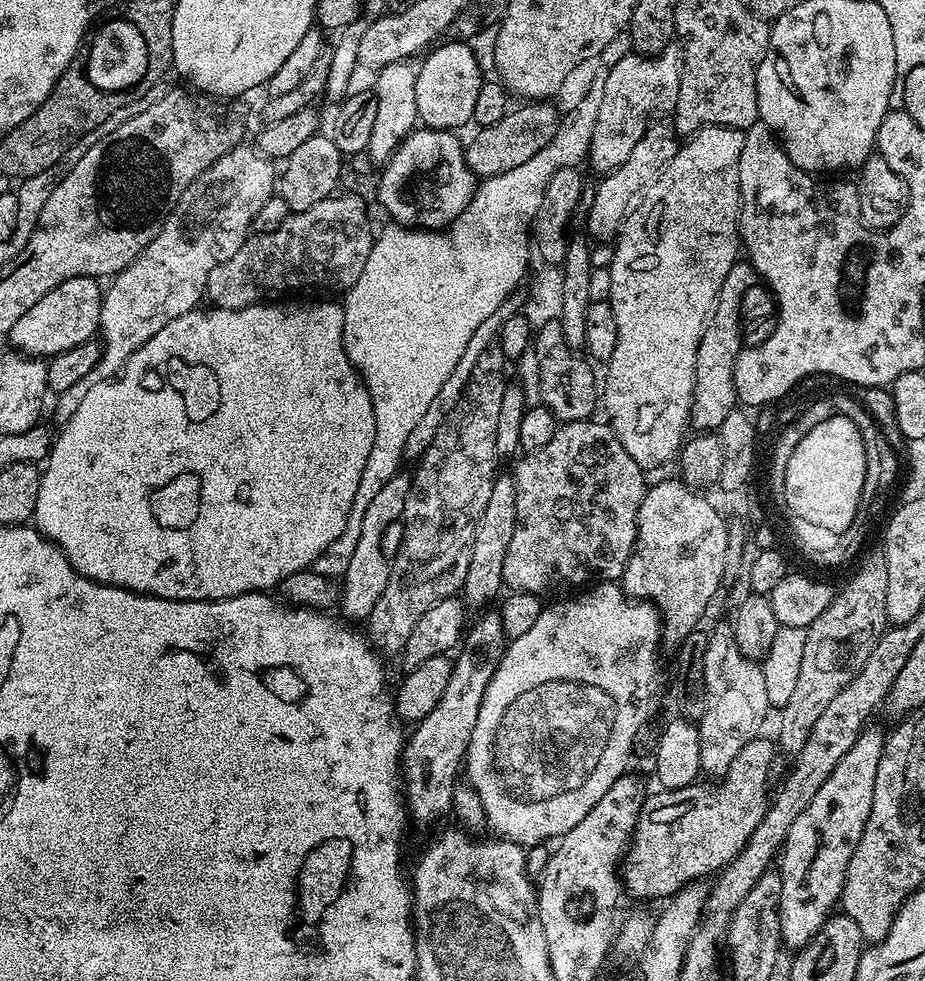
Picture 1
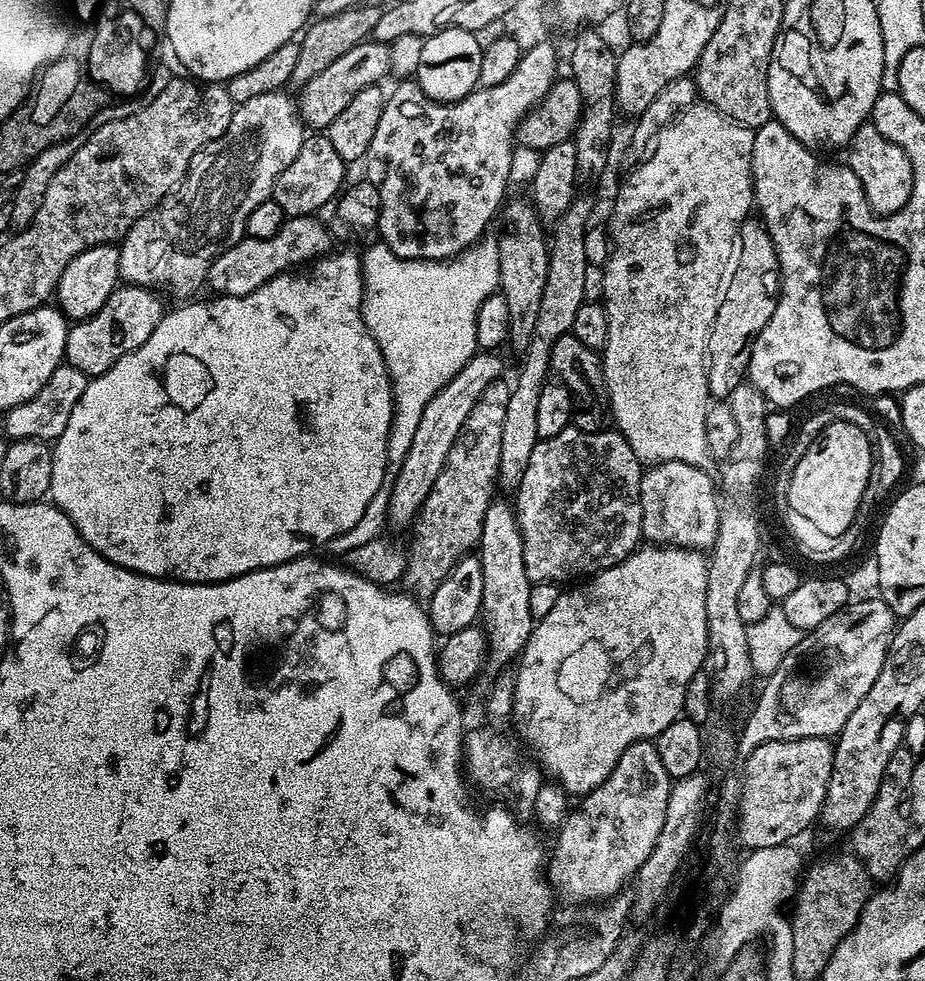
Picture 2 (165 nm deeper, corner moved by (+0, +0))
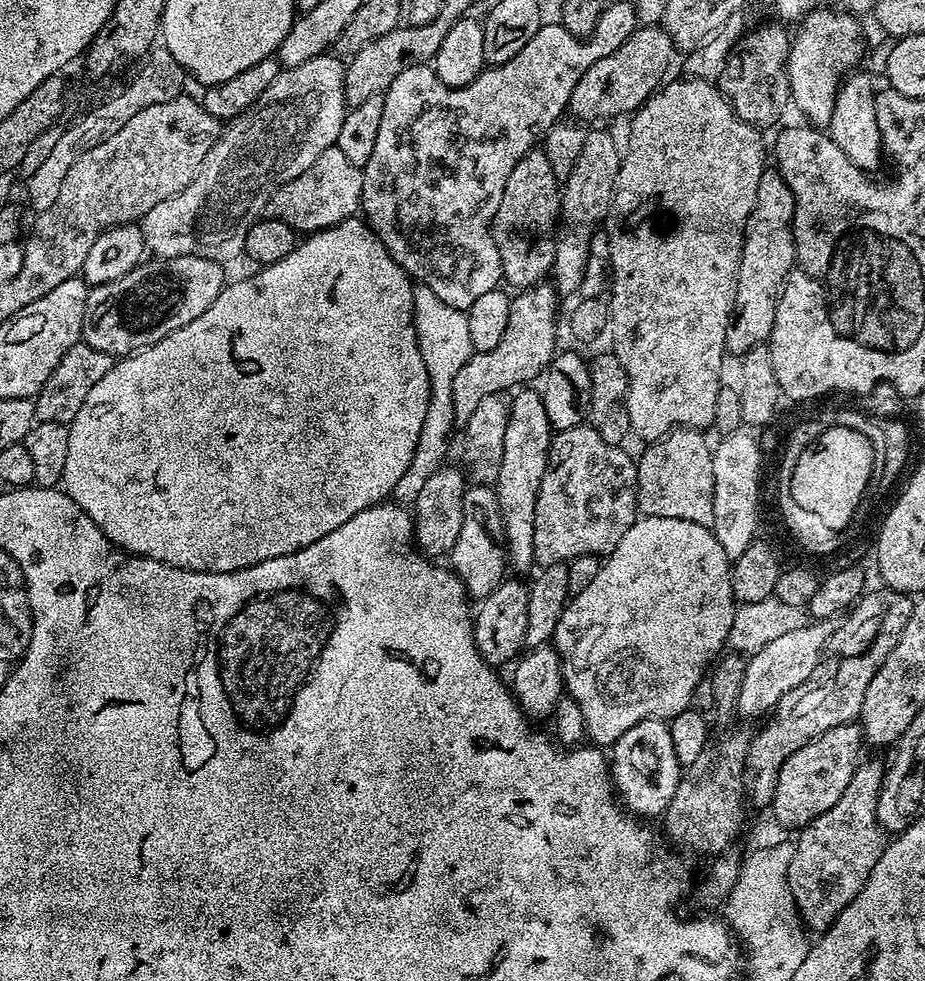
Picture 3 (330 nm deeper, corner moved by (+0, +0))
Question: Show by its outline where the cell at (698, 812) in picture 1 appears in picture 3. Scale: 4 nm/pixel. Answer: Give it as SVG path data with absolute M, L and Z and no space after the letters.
M853 722L834 726L834 730L826 730L826 734L814 738L814 742L806 742L802 750L794 750L794 754L790 754L790 758L786 758L786 762L782 762L778 770L774 798L770 801L771 815L777 823L788 830L799 830L805 828L814 818L818 818L818 814L826 814L826 810L830 810L830 806L834 806L834 802L842 798L846 786L850 786L850 778L854 778L856 767L862 763L860 751L863 748L866 748L863 731L859 723Z

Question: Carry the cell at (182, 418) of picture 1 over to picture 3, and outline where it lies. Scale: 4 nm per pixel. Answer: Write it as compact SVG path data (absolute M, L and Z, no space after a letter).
M353 218L343 220L341 224L335 224L332 228L324 228L321 232L314 232L305 235L297 243L294 251L286 254L282 262L261 267L260 272L253 280L236 280L229 283L214 298L210 310L206 314L198 314L194 322L174 330L166 338L162 338L154 346L145 348L142 352L134 352L130 356L117 359L113 363L110 374L102 378L94 385L94 390L90 390L86 402L82 402L82 410L78 410L78 418L74 418L68 425L70 434L70 447L66 450L66 470L62 481L62 490L72 499L84 513L91 518L94 526L102 530L102 534L108 536L110 543L133 555L154 558L163 564L169 564L182 570L194 570L195 572L237 572L243 568L254 566L258 562L266 562L270 558L282 558L286 554L294 554L300 548L310 546L318 542L318 538L326 538L330 530L338 530L338 526L343 526L354 518L354 514L362 514L362 510L373 508L374 505L387 501L391 497L394 486L398 486L398 478L406 474L406 466L410 466L410 458L414 458L414 450L418 446L418 434L422 430L422 422L426 422L426 406L430 406L430 378L426 370L426 362L422 362L420 347L416 341L416 326L412 318L414 310L413 281L390 258L386 246L374 235L372 229L368 227L363 219Z

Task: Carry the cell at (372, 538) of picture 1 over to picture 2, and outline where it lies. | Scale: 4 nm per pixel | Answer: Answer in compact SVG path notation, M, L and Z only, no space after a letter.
M477 354L446 382L430 402L426 410L422 410L422 422L418 422L418 431L414 434L414 442L410 442L410 451L406 454L406 462L402 462L402 470L398 470L392 497L388 507L387 527L404 528L413 523L420 514L420 508L426 502L430 490L434 490L434 482L438 482L438 474L446 466L446 458L462 430L466 426L466 418L470 418L470 410L482 398L482 392L494 381L501 379L505 374L504 364L496 354Z

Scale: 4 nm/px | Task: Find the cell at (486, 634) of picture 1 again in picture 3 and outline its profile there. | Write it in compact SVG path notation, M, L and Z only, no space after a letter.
M517 391L510 400L510 422L506 422L506 438L502 438L502 467L494 491L508 563L520 572L534 564L534 506L538 506L538 486L542 486L542 474L546 474L553 435L539 391Z

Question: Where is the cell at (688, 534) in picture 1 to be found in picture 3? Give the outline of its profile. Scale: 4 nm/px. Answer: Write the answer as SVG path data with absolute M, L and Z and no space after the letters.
M677 428L668 433L663 440L658 440L647 445L648 448L641 456L638 456L636 465L636 507L645 516L657 516L658 518L682 518L686 522L698 522L710 526L714 522L714 462L712 461L713 449L708 446L708 440L703 431L694 428Z

